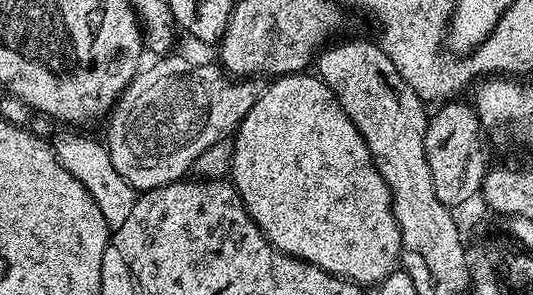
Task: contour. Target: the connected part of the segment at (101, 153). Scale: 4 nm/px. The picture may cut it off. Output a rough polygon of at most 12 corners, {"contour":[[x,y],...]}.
{"contour":[[59,130],[57,161],[85,185],[108,228],[125,225],[137,192],[106,142]]}

